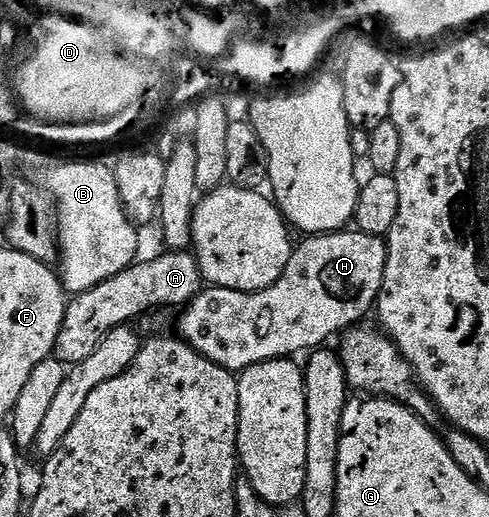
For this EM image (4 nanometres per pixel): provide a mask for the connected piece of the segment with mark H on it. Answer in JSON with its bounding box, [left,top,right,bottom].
[177,228,386,372]

